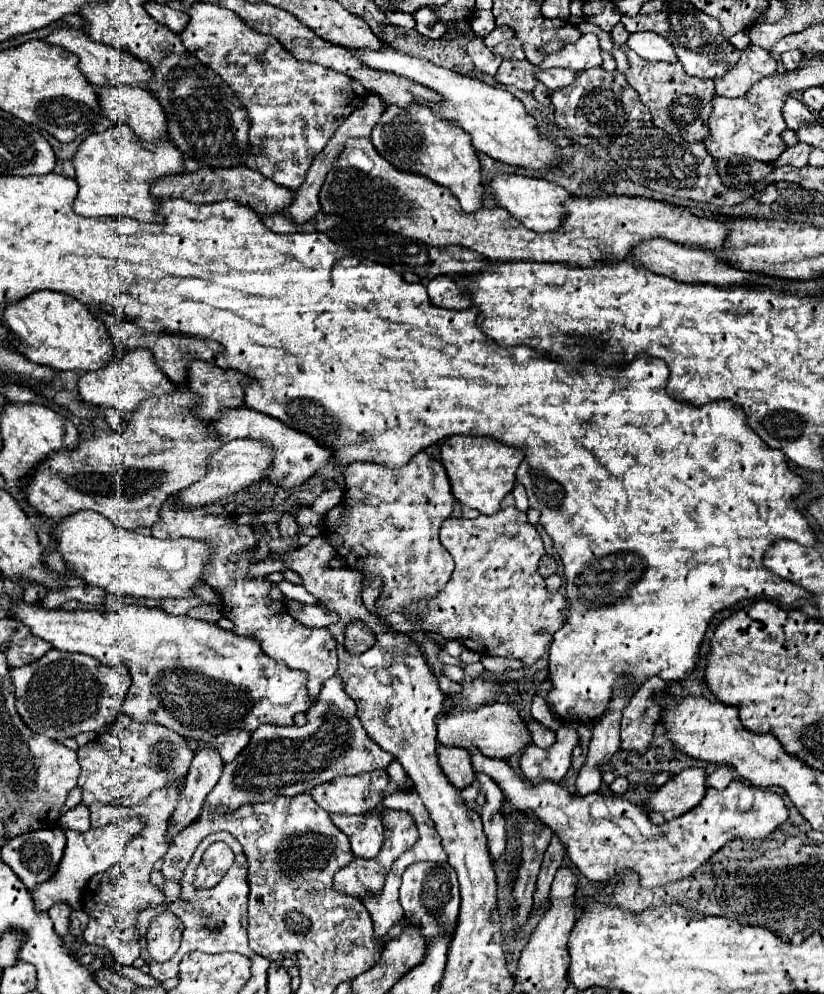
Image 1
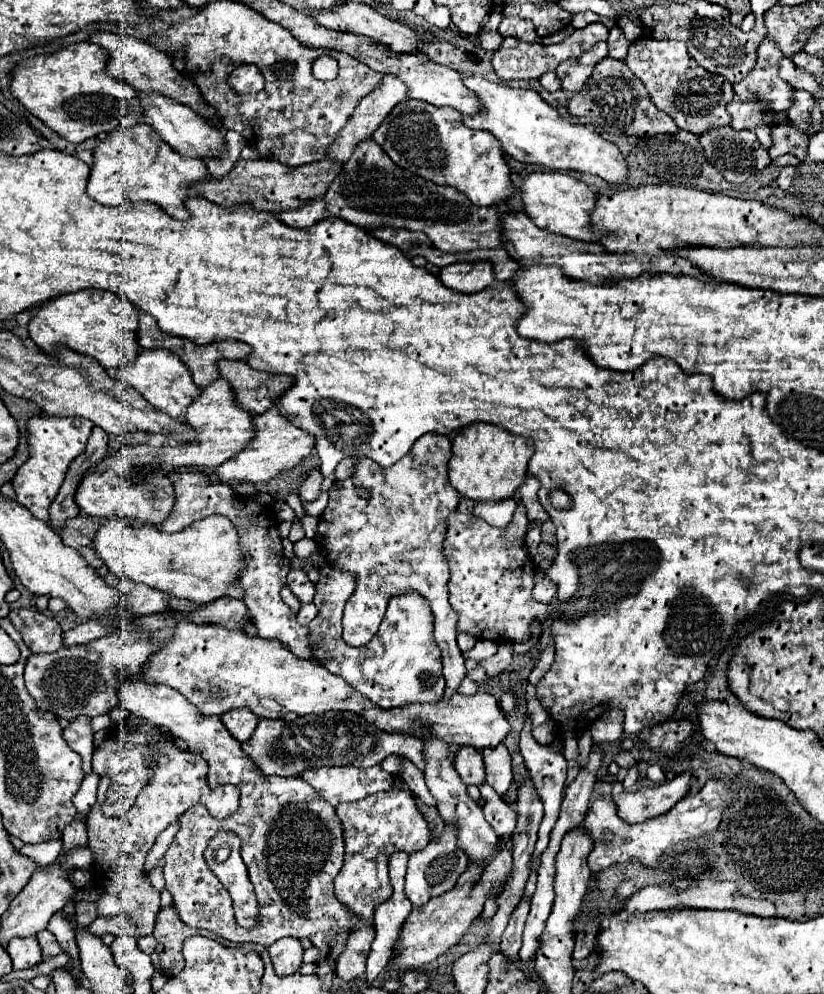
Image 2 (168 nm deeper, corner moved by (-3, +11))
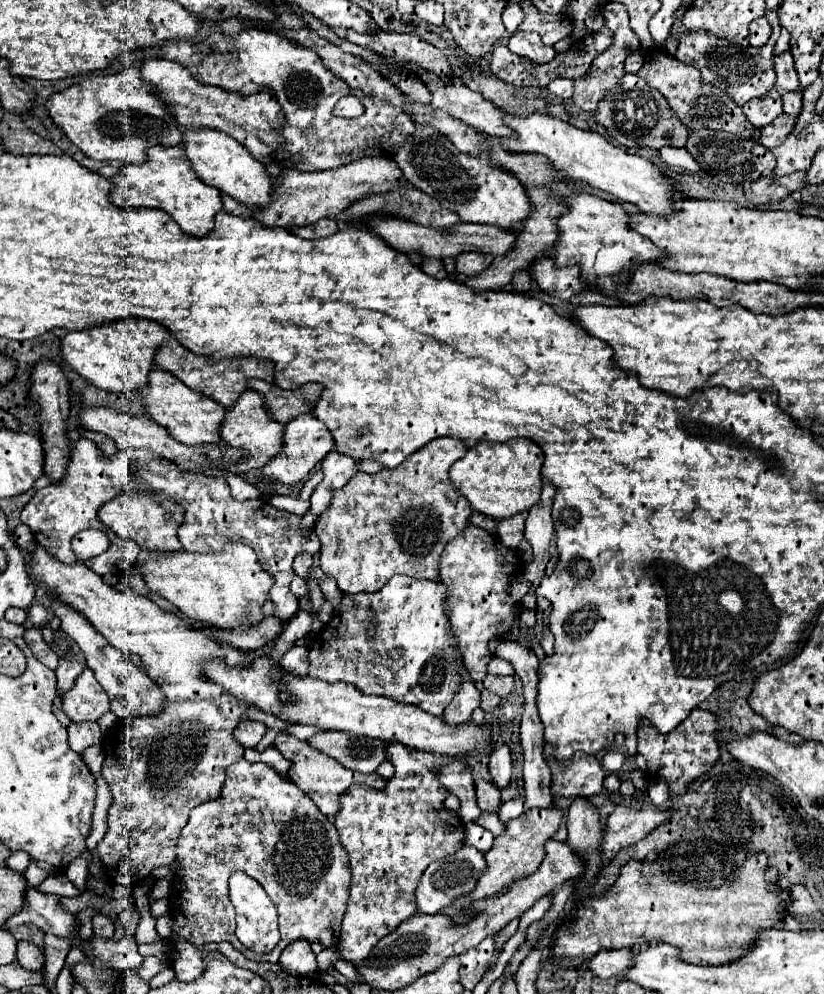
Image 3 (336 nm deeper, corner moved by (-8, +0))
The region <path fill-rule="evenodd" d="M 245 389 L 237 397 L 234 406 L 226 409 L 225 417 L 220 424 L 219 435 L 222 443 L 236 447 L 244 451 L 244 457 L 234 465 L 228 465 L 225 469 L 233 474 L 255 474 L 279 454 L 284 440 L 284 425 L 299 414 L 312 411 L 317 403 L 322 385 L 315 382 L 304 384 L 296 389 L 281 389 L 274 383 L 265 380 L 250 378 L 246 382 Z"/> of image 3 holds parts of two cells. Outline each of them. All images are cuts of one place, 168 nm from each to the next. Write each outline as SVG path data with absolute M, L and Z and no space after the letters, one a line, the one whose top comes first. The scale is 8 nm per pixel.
M255 378L248 379L246 386L247 389L262 394L269 417L281 425L285 425L299 414L312 411L322 389L322 385L315 382L296 389L281 389L274 383Z
M245 389L237 397L234 406L226 409L223 422L220 424L220 441L244 451L244 457L242 457L240 462L228 465L225 469L237 475L244 475L250 472L255 474L259 468L262 468L271 460L271 457L279 454L284 440L283 434L284 425L275 422L274 419L269 417L262 394L258 394L258 392L254 392L251 389Z

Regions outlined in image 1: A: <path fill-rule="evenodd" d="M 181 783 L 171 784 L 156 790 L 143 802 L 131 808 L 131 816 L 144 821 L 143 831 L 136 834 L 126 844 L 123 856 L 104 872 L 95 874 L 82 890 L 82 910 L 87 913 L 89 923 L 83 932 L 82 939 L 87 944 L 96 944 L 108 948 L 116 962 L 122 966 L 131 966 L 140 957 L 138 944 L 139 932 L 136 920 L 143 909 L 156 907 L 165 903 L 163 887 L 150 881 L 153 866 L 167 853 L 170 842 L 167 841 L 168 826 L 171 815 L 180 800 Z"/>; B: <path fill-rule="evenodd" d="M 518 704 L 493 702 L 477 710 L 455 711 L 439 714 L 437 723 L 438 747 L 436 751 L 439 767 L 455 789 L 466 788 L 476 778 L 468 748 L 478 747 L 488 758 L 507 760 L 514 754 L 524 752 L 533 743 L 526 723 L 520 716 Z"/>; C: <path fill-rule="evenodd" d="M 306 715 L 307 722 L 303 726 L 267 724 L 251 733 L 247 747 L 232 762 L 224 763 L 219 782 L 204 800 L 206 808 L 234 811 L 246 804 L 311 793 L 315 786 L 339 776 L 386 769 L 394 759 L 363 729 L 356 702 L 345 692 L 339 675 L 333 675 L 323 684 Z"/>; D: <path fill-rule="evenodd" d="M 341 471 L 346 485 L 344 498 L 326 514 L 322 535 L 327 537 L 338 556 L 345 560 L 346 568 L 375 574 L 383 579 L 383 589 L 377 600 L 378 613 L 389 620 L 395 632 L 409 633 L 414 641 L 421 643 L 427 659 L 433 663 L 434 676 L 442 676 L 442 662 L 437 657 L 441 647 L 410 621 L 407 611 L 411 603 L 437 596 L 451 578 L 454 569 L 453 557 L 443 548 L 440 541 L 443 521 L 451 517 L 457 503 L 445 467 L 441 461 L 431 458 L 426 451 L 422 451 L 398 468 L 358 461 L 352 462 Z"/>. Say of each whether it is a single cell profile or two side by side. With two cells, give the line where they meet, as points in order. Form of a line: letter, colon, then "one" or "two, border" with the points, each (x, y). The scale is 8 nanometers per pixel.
A: one
B: two, border (439, 744), (455, 745), (467, 749)
C: one
D: one

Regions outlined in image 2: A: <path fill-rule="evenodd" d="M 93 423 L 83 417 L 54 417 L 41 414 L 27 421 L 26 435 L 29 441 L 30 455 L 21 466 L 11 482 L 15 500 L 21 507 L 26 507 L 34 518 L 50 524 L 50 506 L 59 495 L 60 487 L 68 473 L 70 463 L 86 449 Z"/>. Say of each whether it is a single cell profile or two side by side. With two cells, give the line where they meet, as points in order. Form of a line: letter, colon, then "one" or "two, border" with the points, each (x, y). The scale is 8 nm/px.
A: one

